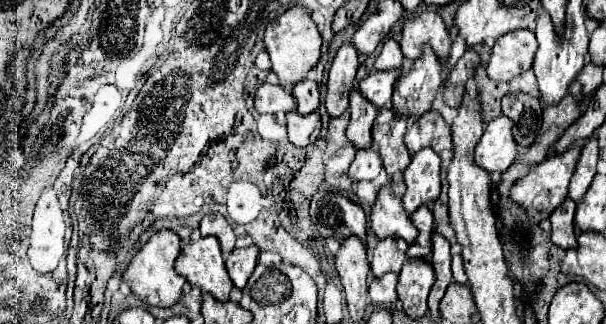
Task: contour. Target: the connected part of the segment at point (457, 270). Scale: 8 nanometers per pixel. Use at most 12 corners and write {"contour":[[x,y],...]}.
{"contour":[[462,255],[452,257],[454,281],[468,283]]}

